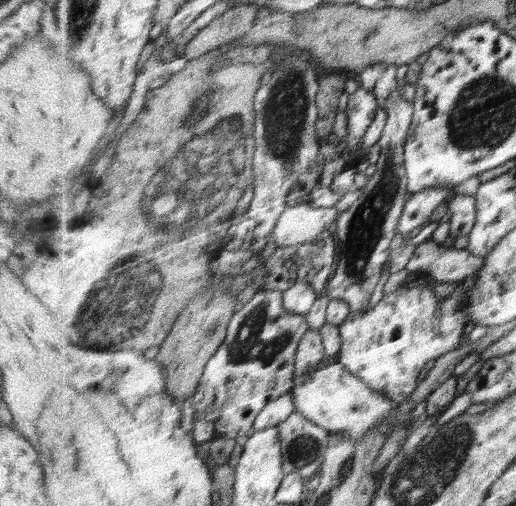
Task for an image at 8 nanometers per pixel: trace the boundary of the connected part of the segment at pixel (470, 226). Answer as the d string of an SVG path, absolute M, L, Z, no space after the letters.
M456 194L449 202L452 212L450 235L464 237L474 231L478 221L478 198L476 195Z

